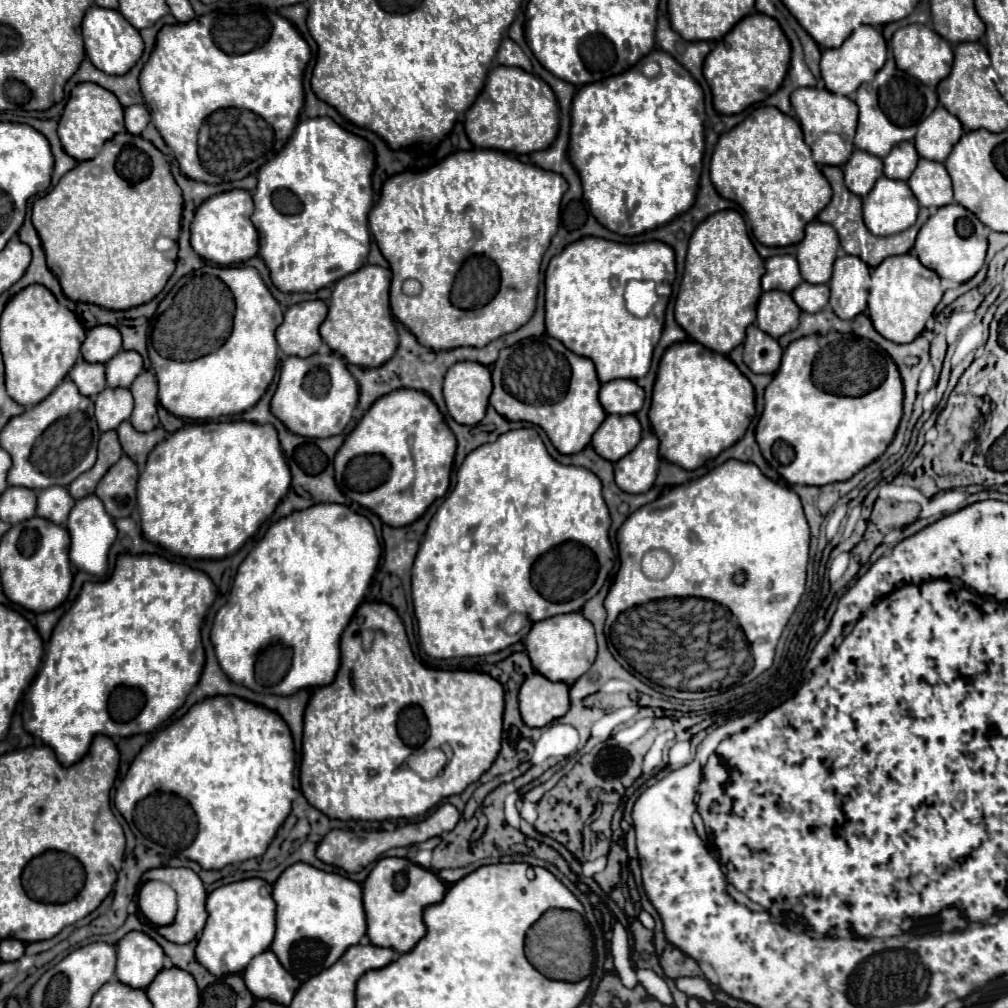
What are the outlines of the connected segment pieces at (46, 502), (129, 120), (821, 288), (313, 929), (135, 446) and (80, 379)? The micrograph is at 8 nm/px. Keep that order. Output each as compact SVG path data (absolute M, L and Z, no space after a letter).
M54 485L52 489L42 489L38 493L36 515L48 521L56 521L56 525L64 525L72 505L74 505L74 499L70 497L68 489Z
M130 105L124 109L124 121L126 121L126 131L132 135L140 135L144 127L150 123L150 113L144 105Z
M802 281L794 291L792 297L796 301L796 305L800 305L802 311L806 313L816 313L820 309L824 309L828 305L828 297L830 297L830 289L828 285L814 285L814 283L806 283Z
M294 863L274 883L272 897L276 901L276 935L270 949L298 981L334 965L348 947L366 935L362 887L344 875Z
M130 421L120 423L120 427L116 431L118 431L124 453L128 457L132 457L132 461L136 461L136 465L140 469L144 467L148 453L166 437L166 431L162 427L156 427L156 429L148 431L148 433L140 433L130 425Z
M80 357L68 375L78 385L80 393L84 393L86 397L94 397L106 387L102 363L88 363Z

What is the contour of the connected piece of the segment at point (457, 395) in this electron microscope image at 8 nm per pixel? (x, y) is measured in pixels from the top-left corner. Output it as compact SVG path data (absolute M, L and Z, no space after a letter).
M458 361L444 377L444 399L456 423L476 425L484 419L492 393L490 369L474 361Z

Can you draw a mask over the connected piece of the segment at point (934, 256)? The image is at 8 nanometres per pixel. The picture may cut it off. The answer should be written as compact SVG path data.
M950 203L940 207L922 225L914 243L914 253L928 269L934 269L940 277L946 277L956 283L964 283L970 277L974 277L982 267L986 257L986 245L988 245L986 227L980 223L980 219L962 205Z

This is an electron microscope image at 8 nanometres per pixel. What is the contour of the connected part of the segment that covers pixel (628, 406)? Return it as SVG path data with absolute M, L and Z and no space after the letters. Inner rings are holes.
M616 379L608 381L600 387L600 403L606 413L628 415L640 411L644 403L644 389L636 381Z

